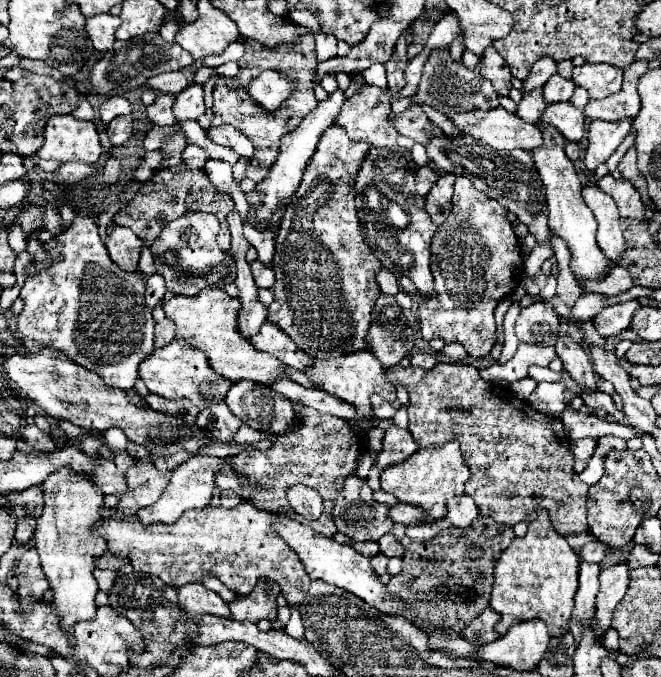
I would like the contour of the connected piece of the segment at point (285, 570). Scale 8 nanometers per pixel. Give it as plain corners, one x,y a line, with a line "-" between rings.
242,500
230,510
206,506
184,512
174,524
138,524
110,518
102,520
98,532
108,540
112,554
128,556
134,570
158,576
174,588
200,582
206,572
212,572
232,592
244,596
252,592
258,578
266,576
278,582
288,606
296,606
310,588
310,576
304,572
296,552
276,536
276,516

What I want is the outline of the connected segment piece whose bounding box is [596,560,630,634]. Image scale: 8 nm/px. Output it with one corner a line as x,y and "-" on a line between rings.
622,560
614,566
602,568
600,592
596,596
596,618
598,618
598,626
600,626
602,634
604,634
604,630
610,628
612,612
618,606
618,602
624,598
628,582
630,582
628,560

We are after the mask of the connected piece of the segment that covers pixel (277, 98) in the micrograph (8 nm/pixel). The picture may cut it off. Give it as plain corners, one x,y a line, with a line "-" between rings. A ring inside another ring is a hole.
264,70
248,86
248,96
266,112
278,112
282,104
292,96
296,80
288,80
280,70

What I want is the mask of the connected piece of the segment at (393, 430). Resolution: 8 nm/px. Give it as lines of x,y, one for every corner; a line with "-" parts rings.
390,426
386,430
386,438
384,438
384,448
382,454
378,456
376,464
372,466
370,474
368,474
368,484
372,490
380,490
380,470
392,464
398,464
402,460
406,460
408,456
412,456
418,450
416,440
412,440
412,434
406,428
398,428
398,426

